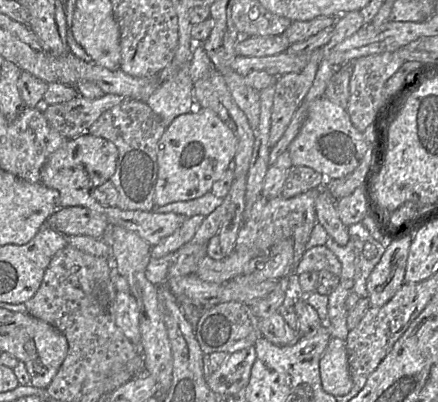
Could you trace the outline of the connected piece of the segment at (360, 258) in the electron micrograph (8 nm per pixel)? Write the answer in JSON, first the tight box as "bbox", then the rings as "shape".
{"bbox":[325,222,386,298],"shape":[[[358,222],[348,226],[349,241],[345,246],[339,245],[331,237],[325,243],[325,246],[331,250],[341,263],[340,278],[344,281],[353,279],[351,293],[356,293],[360,298],[368,297],[367,279],[374,267],[380,261],[386,247],[372,237],[369,230],[362,222]]]}

